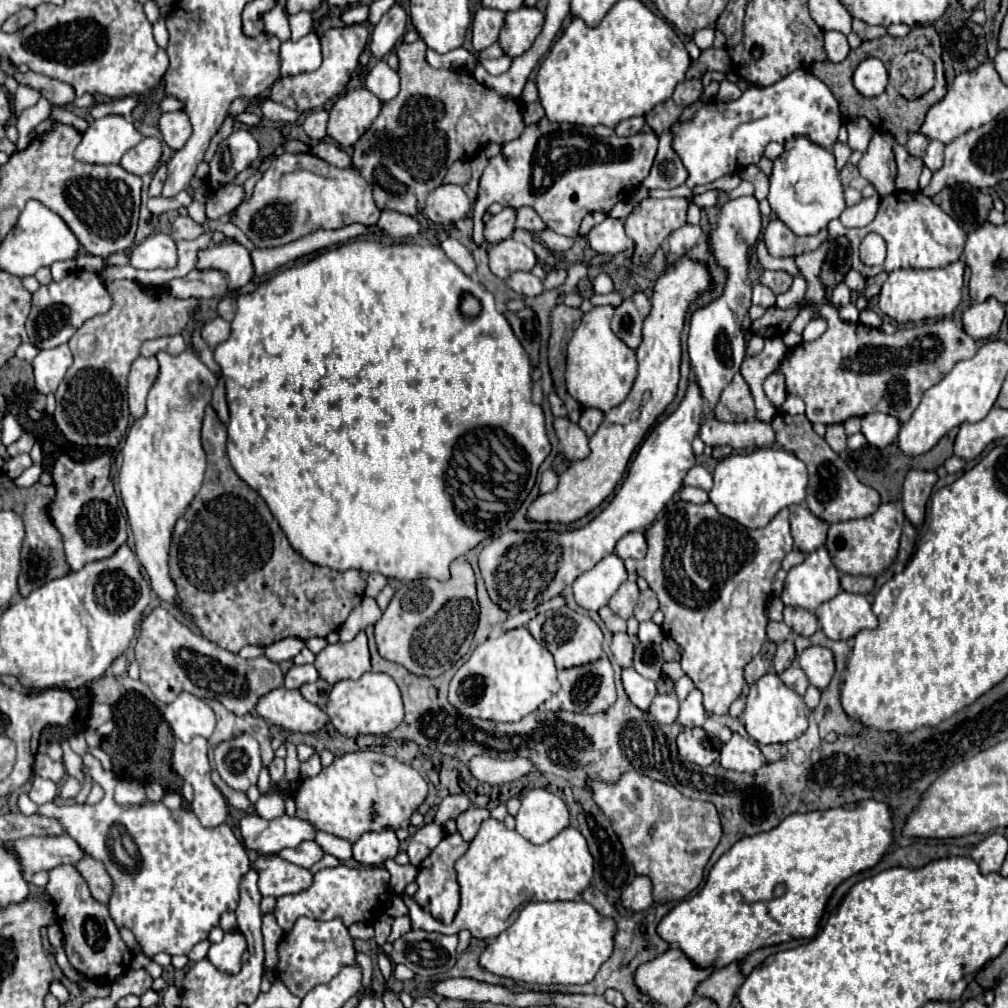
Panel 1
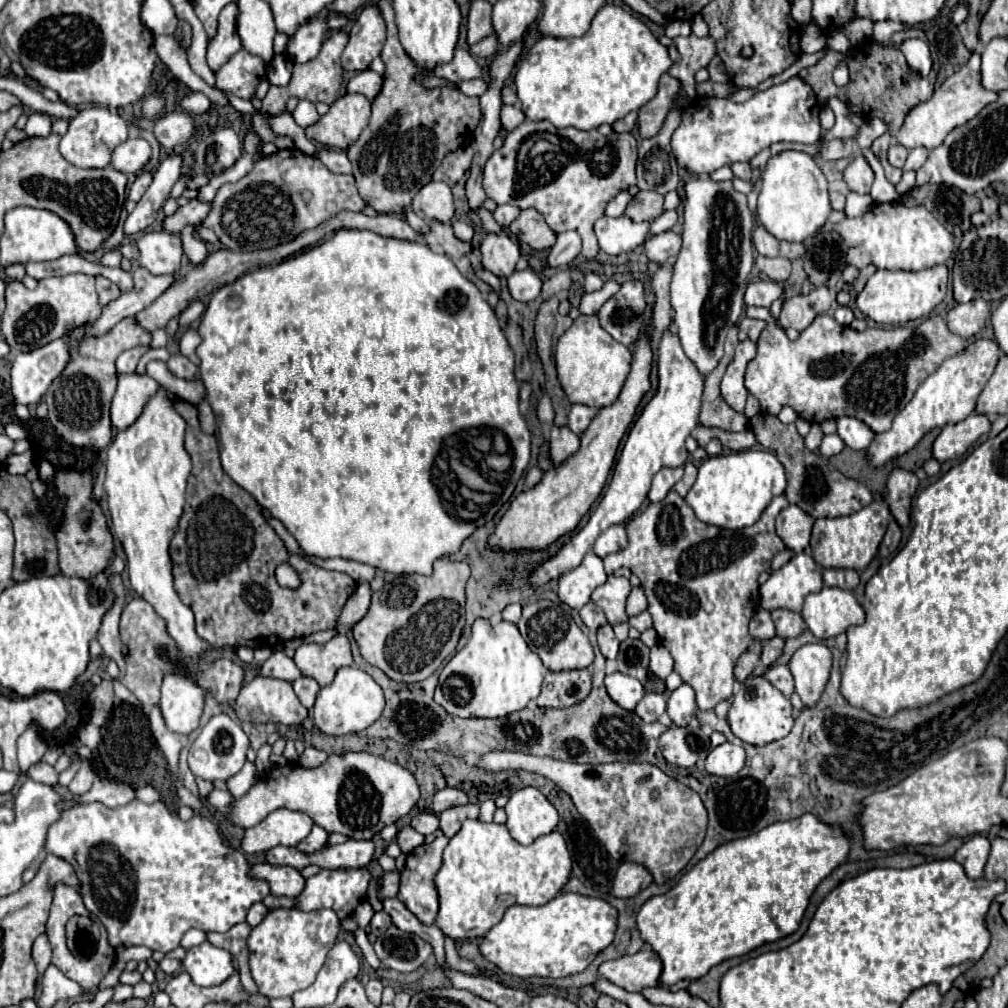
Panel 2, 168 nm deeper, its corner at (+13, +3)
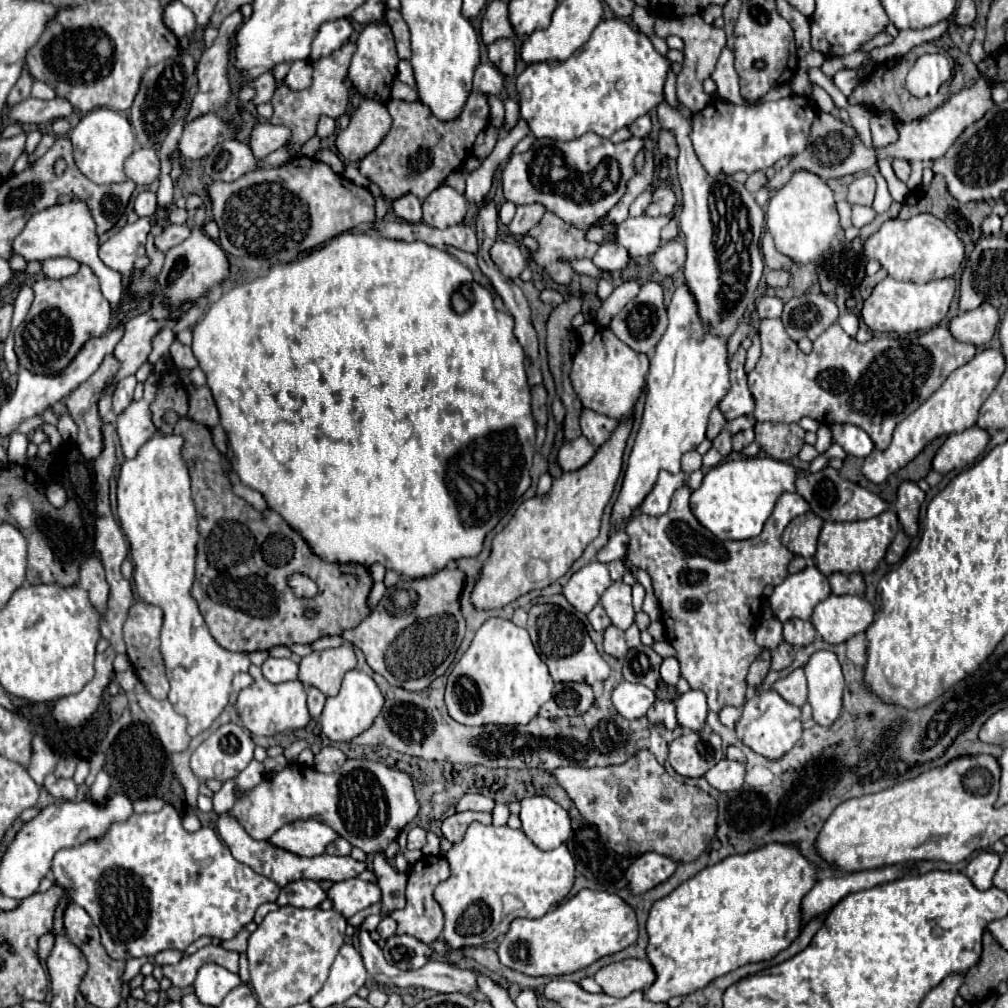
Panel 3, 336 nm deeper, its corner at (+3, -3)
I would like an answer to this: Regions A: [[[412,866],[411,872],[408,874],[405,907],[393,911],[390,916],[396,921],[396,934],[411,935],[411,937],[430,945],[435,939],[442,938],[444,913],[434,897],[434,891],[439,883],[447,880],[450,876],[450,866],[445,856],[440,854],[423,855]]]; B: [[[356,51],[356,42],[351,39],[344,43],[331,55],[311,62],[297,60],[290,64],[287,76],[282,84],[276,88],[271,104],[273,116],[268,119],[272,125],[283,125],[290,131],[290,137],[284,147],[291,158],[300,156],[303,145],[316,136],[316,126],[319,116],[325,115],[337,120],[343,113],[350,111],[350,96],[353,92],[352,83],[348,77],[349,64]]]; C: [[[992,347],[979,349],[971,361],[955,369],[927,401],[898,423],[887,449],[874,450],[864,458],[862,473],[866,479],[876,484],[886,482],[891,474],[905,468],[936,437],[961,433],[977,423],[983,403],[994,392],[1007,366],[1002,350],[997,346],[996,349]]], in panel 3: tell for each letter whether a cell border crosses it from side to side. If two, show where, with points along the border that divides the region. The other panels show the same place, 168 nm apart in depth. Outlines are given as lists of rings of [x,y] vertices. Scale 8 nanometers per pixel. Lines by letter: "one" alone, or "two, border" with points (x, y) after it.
A: one
B: two, border (312, 62), (311, 81), (308, 86), (301, 90), (292, 90), (285, 84), (282, 84)
C: one

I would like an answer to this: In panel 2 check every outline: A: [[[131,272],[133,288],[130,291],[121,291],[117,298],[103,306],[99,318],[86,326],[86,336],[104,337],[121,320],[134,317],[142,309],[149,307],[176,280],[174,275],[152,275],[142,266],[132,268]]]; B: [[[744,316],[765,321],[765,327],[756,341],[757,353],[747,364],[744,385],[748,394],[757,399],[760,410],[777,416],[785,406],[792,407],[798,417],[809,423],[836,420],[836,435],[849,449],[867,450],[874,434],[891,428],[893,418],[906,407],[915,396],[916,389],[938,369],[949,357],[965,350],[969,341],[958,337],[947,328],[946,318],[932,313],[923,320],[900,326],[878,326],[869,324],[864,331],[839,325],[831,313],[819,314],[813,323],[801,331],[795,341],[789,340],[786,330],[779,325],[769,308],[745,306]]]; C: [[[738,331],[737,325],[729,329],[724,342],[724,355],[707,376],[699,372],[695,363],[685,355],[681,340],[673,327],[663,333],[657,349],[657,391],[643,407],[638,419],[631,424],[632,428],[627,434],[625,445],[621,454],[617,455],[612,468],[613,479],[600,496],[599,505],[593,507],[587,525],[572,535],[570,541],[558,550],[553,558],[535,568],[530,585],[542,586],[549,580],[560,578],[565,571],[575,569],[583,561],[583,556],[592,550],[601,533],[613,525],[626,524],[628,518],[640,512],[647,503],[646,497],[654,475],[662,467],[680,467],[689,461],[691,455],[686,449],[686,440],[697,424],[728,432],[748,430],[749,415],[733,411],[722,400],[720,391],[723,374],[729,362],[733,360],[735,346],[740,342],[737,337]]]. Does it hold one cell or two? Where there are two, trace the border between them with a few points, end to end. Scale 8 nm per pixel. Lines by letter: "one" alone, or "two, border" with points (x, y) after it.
A: one
B: two, border (835, 419), (838, 416), (844, 415), (854, 416), (874, 433)
C: two, border (706, 376), (699, 408), (698, 421), (700, 423)

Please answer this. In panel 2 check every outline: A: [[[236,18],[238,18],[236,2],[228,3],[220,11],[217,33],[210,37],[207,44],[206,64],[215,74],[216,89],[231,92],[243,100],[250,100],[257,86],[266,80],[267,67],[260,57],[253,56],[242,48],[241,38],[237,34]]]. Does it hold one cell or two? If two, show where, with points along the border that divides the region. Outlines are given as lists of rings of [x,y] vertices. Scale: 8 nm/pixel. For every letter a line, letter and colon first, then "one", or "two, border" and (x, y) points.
A: two, border (241, 48), (227, 60), (215, 73)

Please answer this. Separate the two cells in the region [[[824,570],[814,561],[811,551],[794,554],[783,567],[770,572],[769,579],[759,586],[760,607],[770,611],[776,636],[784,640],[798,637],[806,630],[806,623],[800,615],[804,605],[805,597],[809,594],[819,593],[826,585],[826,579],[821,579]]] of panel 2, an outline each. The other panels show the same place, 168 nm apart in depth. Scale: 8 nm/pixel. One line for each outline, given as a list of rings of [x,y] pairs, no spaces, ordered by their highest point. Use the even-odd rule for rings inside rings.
[[[811,551],[794,554],[783,567],[770,572],[769,579],[759,586],[760,607],[773,611],[774,609],[790,609],[802,612],[805,597],[809,594],[819,593],[826,585],[826,579],[821,579],[824,570],[814,561]]]
[[[774,609],[770,613],[775,625],[776,636],[784,640],[798,637],[807,629],[800,612],[791,611],[790,609]]]

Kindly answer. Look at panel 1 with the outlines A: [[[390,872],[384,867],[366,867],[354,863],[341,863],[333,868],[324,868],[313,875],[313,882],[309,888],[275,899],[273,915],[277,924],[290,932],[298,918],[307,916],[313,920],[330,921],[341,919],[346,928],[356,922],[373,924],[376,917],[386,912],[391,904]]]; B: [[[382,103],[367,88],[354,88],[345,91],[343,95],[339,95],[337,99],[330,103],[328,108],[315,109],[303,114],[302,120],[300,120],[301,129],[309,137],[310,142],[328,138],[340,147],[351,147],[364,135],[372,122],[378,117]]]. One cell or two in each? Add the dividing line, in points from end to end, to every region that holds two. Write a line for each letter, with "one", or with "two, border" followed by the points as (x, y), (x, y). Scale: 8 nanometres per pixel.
A: one
B: two, border (328, 108), (328, 119), (326, 122), (326, 135), (328, 137)

